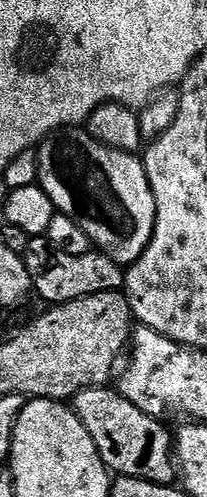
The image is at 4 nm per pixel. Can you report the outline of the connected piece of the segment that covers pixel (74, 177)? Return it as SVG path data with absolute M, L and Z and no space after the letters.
M65 128L54 132L40 143L37 150L39 160L39 184L47 196L51 196L54 211L65 214L83 232L100 253L106 254L122 267L128 268L139 260L139 256L147 248L155 228L155 196L151 192L151 184L147 180L144 161L137 154L119 152L115 148L107 148L99 144L84 129Z

